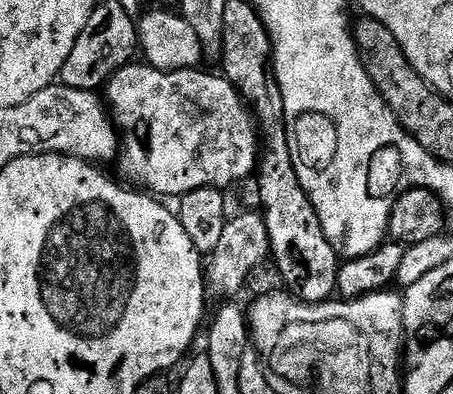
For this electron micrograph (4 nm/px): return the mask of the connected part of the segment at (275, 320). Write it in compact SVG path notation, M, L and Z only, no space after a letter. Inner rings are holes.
M287 291L264 293L253 303L252 310L249 308L246 313L250 341L254 346L254 352L259 355L261 365L267 370L270 368L270 363L272 363L272 345L276 343L274 339L278 339L278 335L288 327L288 323L294 323L294 321L298 321L298 323L302 323L302 321L320 321L320 319L334 319L334 317L350 319L358 327L362 327L370 333L378 333L378 335L380 335L380 327L384 327L382 333L390 337L388 345L391 349L394 349L396 345L403 345L404 299L399 292L388 292L392 291L377 291L356 300L333 299L324 301L320 305L311 305L305 301L300 301ZM392 325L394 325L394 340L392 340ZM396 327L398 327L398 331L396 331Z

